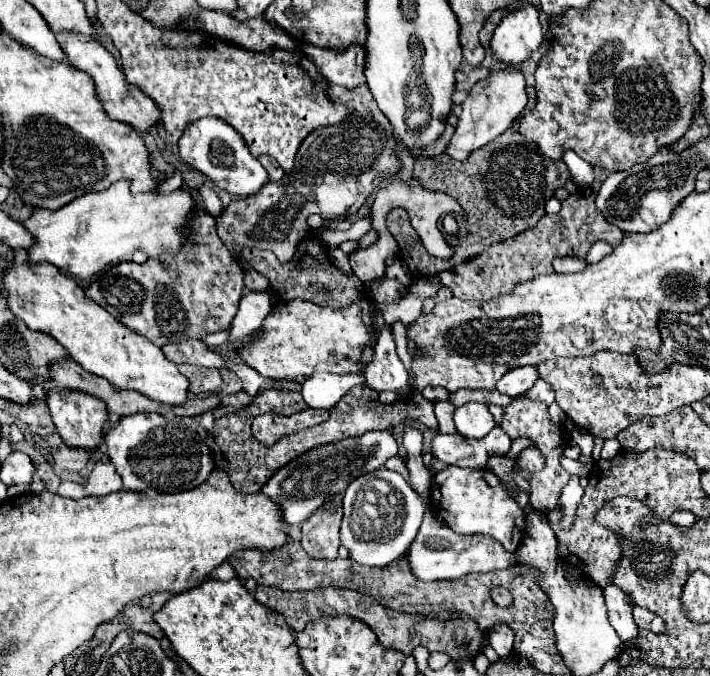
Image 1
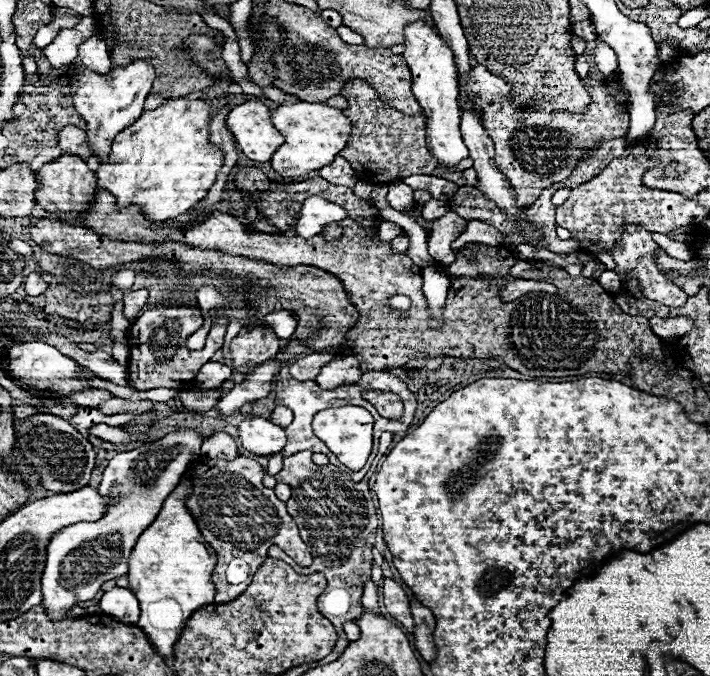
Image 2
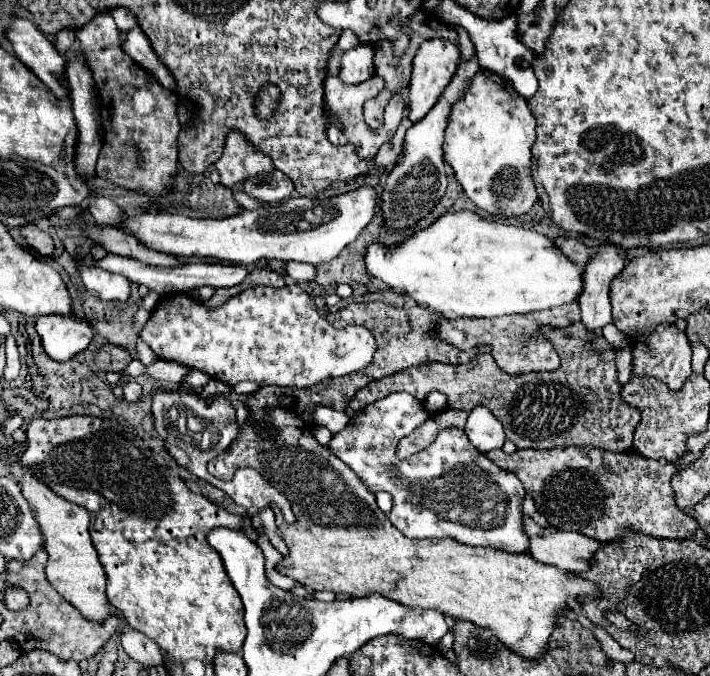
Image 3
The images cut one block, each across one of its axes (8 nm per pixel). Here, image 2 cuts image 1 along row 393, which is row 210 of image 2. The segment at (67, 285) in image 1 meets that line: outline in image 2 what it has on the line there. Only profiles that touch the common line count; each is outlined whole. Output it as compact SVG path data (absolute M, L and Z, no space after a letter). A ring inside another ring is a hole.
M168 99L156 110L144 110L132 126L124 128L114 138L108 160L100 162L96 170L98 188L112 192L118 206L138 204L140 212L152 222L168 222L180 214L186 214L196 202L204 198L224 164L224 154L216 146L208 144L210 120L211 104L209 100L203 99Z

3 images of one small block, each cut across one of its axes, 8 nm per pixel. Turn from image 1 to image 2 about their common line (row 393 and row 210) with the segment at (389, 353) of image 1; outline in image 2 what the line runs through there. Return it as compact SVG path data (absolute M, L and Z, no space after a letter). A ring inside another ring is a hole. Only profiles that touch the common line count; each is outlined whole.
M396 182L390 184L390 190L386 194L386 202L390 208L398 210L398 212L410 212L414 210L414 198L412 198L412 188L404 182Z

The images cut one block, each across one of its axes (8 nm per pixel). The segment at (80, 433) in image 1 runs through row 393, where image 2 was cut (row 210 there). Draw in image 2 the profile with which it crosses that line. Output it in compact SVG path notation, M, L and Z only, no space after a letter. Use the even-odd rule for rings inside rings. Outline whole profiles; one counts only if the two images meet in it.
M62 154L58 160L44 164L40 170L36 170L36 182L36 204L48 212L58 214L60 218L66 216L68 220L76 220L78 214L82 214L92 204L96 192L96 174L80 156L74 154Z

